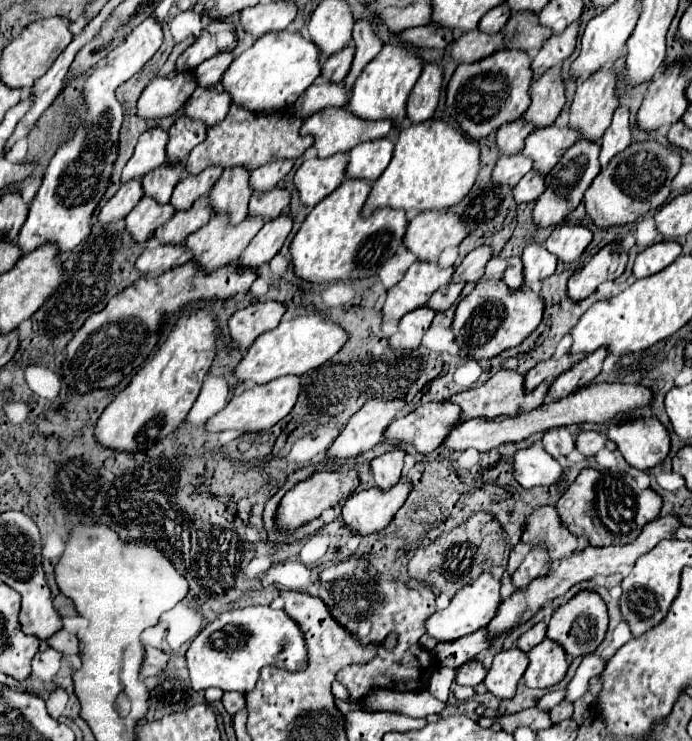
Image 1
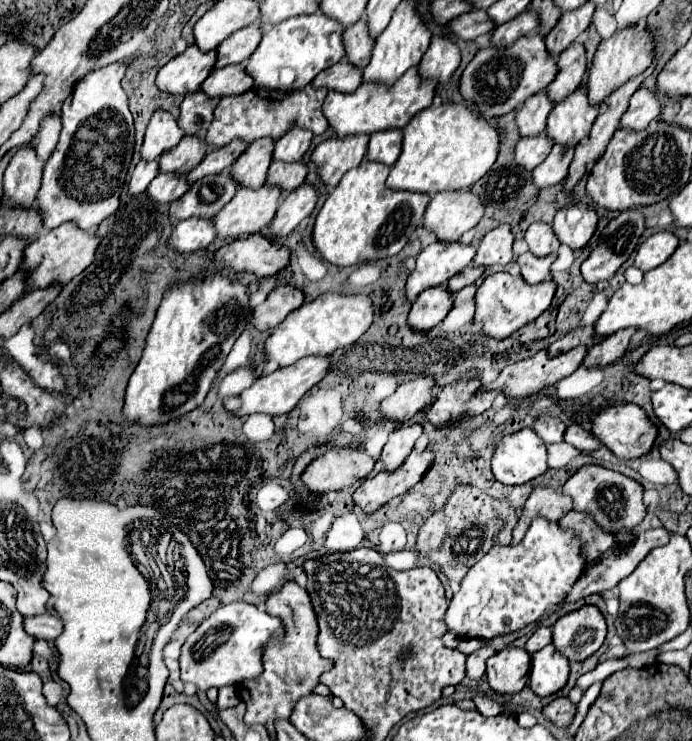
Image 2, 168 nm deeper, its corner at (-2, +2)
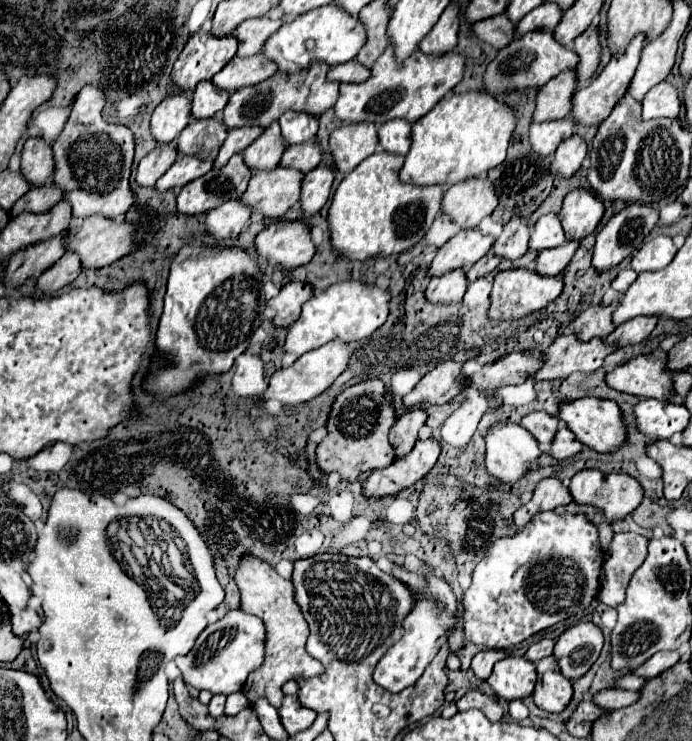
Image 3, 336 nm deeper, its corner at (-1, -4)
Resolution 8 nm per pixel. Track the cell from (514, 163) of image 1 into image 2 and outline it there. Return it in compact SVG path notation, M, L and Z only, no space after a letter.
M537 135L531 139L519 139L515 147L515 163L527 171L533 171L551 151L553 143L545 135Z

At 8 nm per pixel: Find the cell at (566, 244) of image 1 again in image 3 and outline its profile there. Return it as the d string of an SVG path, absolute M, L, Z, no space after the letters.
M574 189L564 197L562 211L558 213L566 239L584 239L586 235L594 233L596 225L600 223L604 215L604 205L602 201L586 191L586 189Z

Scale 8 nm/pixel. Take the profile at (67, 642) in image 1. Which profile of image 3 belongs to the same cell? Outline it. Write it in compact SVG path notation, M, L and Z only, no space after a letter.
M24 607L20 611L14 611L12 613L12 629L16 635L22 635L22 633L28 633L32 629L38 629L42 623L42 619L36 615L34 609L30 607Z

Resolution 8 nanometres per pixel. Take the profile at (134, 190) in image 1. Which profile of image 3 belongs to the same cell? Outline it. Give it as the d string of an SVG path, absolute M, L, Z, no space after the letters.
M170 141L170 145L158 145L140 161L136 171L136 183L144 187L154 187L156 181L170 169L170 165L176 159L178 159L178 149L174 141Z

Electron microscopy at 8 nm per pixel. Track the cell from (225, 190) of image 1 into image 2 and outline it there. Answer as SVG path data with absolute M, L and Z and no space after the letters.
M259 139L257 143L251 143L231 165L229 175L237 181L237 185L261 187L265 183L265 175L271 163L271 153L273 153L271 139Z

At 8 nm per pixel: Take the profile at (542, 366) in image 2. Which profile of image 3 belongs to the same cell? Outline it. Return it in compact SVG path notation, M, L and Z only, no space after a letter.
M560 335L546 351L546 361L542 369L534 375L534 379L560 379L576 371L592 373L600 369L604 359L618 349L618 345L606 345L602 339L582 343L576 335Z

